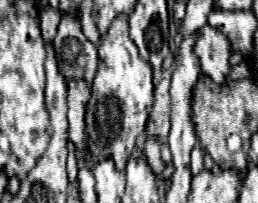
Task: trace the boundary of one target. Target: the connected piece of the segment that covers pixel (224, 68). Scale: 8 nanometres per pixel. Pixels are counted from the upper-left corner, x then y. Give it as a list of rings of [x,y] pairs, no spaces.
[[[205,25],[199,29],[197,39],[195,39],[195,55],[199,57],[201,73],[211,77],[215,83],[223,83],[231,71],[229,67],[229,41],[227,37],[211,27]]]

